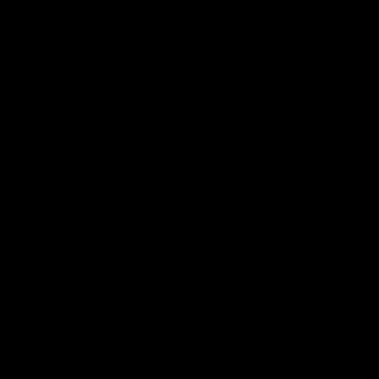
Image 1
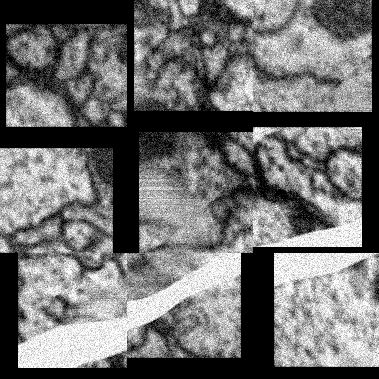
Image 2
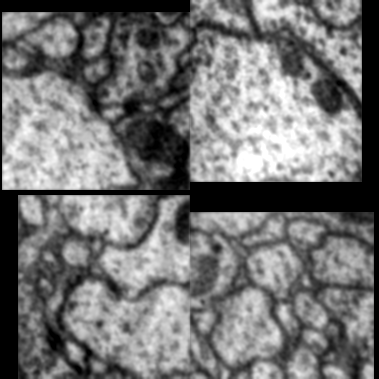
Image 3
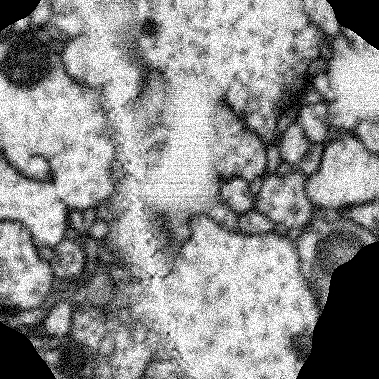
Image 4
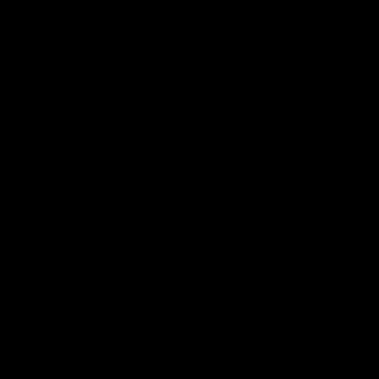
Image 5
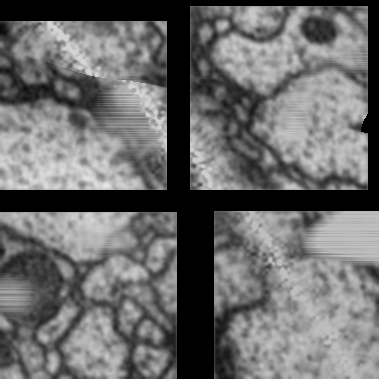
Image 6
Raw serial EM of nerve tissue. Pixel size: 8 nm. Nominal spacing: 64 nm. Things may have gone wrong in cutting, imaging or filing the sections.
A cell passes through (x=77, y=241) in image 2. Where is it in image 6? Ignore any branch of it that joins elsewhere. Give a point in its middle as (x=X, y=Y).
(x=161, y=248)

